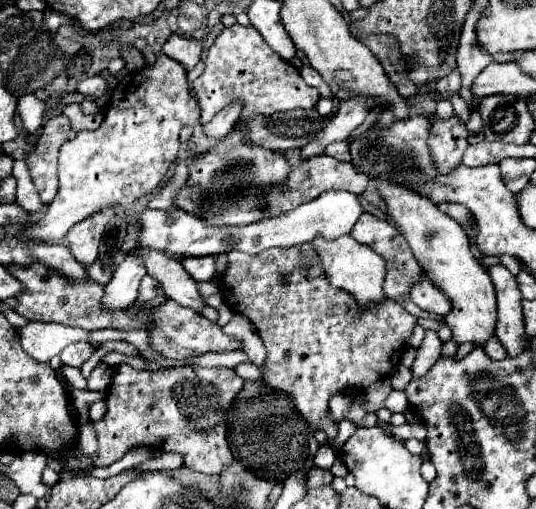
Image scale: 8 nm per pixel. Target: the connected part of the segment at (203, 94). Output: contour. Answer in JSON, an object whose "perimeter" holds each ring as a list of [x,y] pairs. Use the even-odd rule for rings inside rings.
{"perimeter":[[[231,25],[219,33],[215,43],[209,47],[203,75],[193,81],[193,91],[199,101],[199,122],[202,125],[210,122],[235,99],[245,101],[241,117],[251,117],[255,113],[271,115],[294,109],[313,109],[319,101],[319,91],[309,87],[299,71],[281,59],[251,25]]]}

